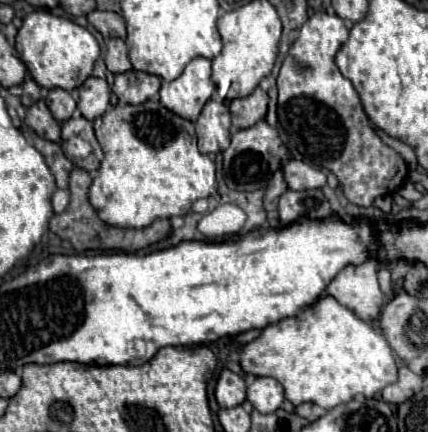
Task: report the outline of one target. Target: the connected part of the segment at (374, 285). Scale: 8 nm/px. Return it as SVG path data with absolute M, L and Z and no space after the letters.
M372 238L368 244L368 258L362 264L348 264L326 288L340 304L356 312L362 320L374 320L382 308L382 290L378 286L378 252L382 240Z

